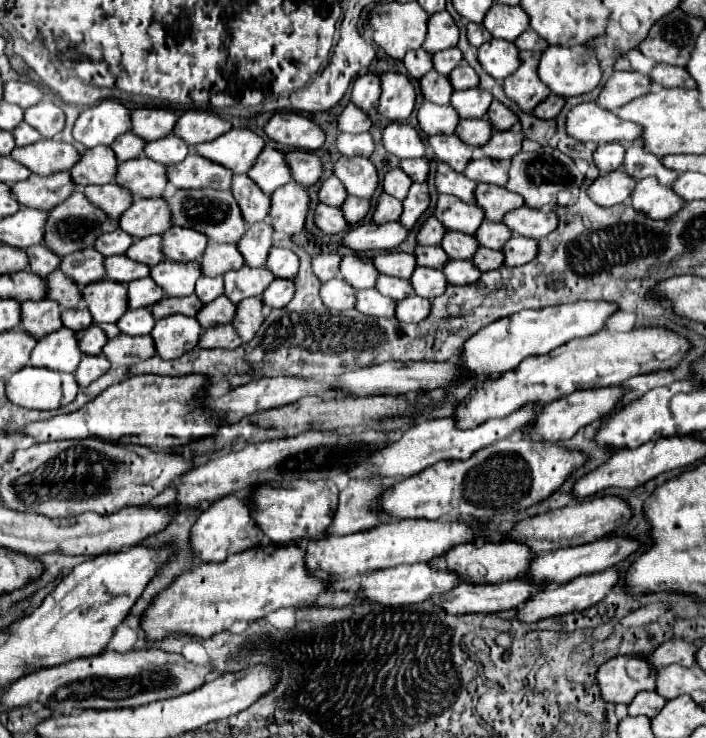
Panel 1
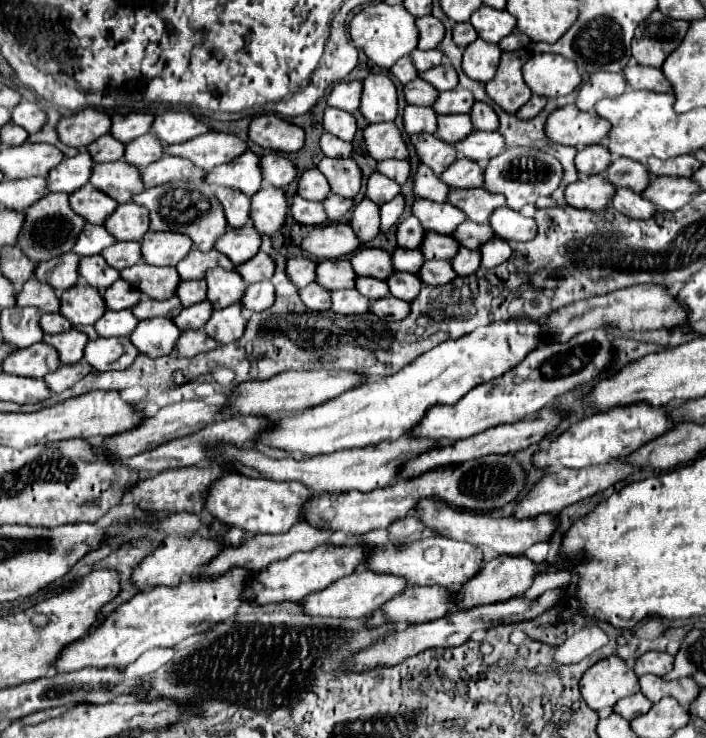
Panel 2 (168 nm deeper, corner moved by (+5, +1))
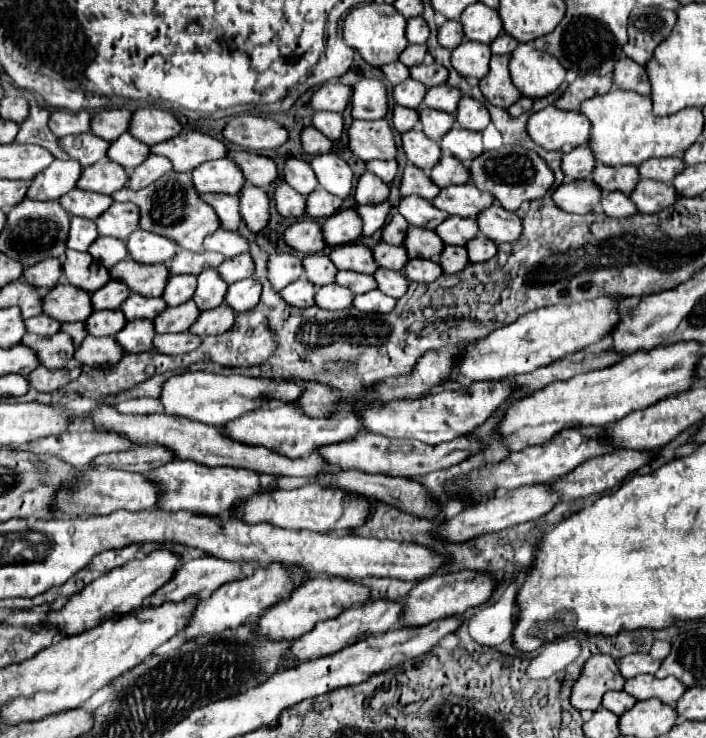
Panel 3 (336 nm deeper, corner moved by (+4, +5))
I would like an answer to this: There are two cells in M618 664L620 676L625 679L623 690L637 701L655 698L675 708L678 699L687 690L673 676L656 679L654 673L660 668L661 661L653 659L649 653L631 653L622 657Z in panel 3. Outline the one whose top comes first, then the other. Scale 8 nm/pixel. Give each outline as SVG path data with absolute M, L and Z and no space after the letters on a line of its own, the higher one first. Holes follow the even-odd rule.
M634 652L622 657L618 664L620 676L628 680L638 674L654 675L660 668L661 661L653 659L649 653Z
M638 674L636 677L625 680L623 690L634 696L637 701L655 698L675 708L678 699L687 688L673 676L656 679L651 674Z

